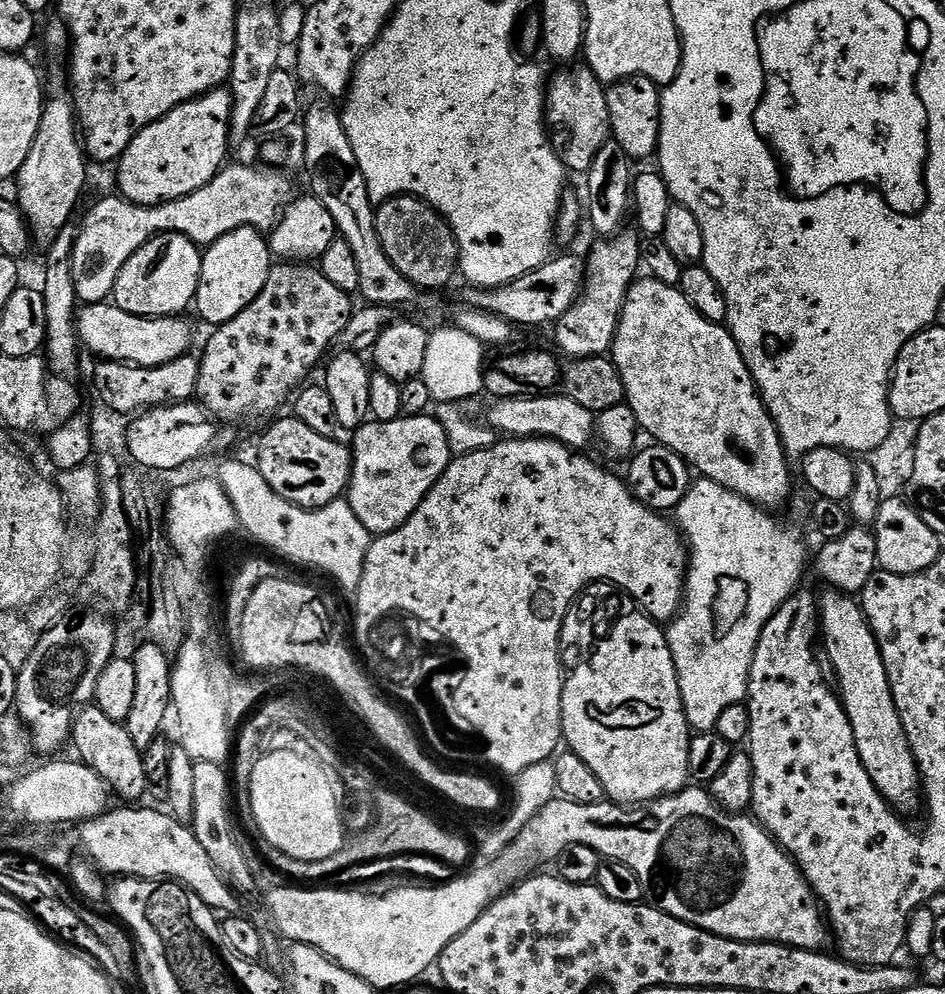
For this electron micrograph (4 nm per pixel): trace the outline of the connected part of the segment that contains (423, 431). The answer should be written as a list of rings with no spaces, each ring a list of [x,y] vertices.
[[[401,415],[394,421],[365,422],[350,440],[352,479],[346,501],[373,537],[402,527],[454,459],[446,430],[433,416]]]

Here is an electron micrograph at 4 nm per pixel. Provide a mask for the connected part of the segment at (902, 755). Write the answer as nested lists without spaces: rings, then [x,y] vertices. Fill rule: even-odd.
[[[828,590],[828,593],[818,600],[818,622],[822,627],[822,644],[824,640],[824,648],[828,651],[828,660],[832,663],[832,668],[836,671],[836,676],[840,679],[840,688],[838,694],[844,705],[844,713],[850,718],[850,726],[854,730],[854,742],[858,746],[858,758],[862,758],[862,766],[866,766],[866,774],[870,774],[870,778],[874,782],[876,789],[888,799],[889,804],[901,814],[909,814],[908,812],[921,811],[922,808],[922,781],[920,779],[920,765],[916,763],[916,756],[912,753],[912,744],[908,740],[908,732],[904,728],[904,723],[900,717],[900,711],[896,708],[896,700],[892,697],[892,684],[888,681],[889,665],[886,663],[884,656],[880,652],[881,641],[876,639],[875,632],[872,631],[872,625],[869,617],[864,617],[864,612],[855,604],[851,595],[845,594],[839,590]]]

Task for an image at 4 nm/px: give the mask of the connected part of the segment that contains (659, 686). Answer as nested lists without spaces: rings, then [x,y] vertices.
[[[632,615],[616,628],[615,636],[600,648],[592,668],[584,668],[572,684],[562,690],[562,737],[571,752],[578,754],[602,782],[609,801],[635,805],[680,792],[689,783],[688,759],[693,733],[682,706],[676,663],[665,629],[651,616]]]

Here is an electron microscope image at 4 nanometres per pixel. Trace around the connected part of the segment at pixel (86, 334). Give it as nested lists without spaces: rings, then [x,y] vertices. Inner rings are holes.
[[[114,302],[102,304],[84,304],[76,318],[76,330],[80,343],[103,360],[121,360],[124,364],[137,364],[143,368],[162,366],[166,362],[174,362],[179,356],[189,355],[192,344],[192,328],[184,321],[183,315],[178,316],[135,316],[122,310]]]

